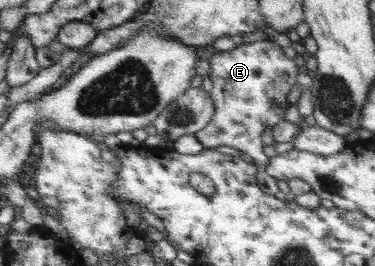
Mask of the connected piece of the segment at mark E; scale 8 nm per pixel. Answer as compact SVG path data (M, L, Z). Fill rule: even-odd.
M272 40L237 45L232 51L207 54L207 58L212 67L210 77L214 87L210 94L216 102L216 116L194 138L210 149L227 145L244 151L264 170L271 158L266 155L262 133L273 130L286 119L291 105L288 95L298 83L298 63L301 61L290 59L284 48Z

